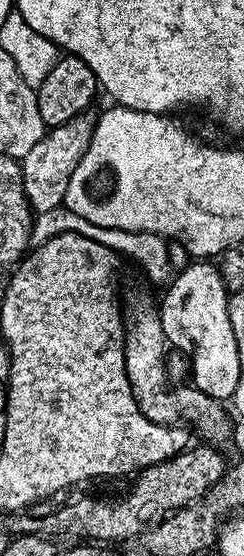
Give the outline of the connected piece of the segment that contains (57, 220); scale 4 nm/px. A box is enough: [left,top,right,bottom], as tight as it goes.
[28,205,174,287]

